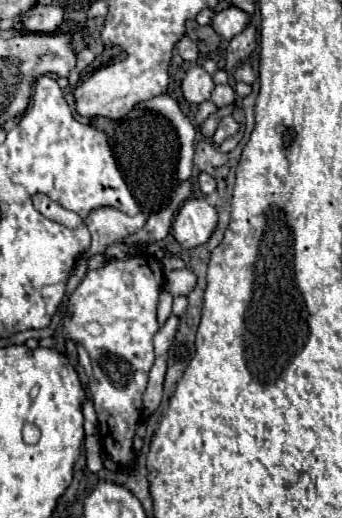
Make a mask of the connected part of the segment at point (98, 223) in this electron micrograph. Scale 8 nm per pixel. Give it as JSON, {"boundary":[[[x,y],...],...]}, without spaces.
{"boundary":[[[97,208],[85,220],[91,232],[91,246],[85,250],[83,258],[93,254],[103,254],[111,244],[121,242],[129,234],[135,234],[145,224],[145,214],[127,216],[115,208]]]}

